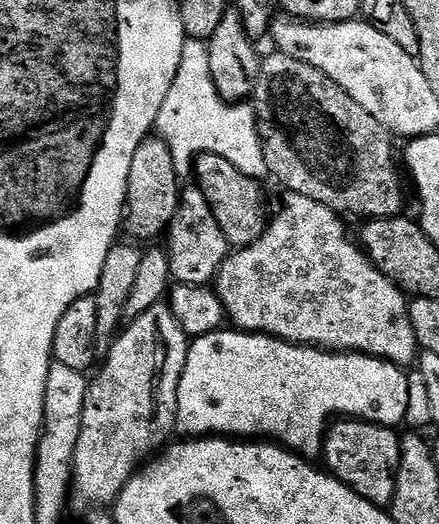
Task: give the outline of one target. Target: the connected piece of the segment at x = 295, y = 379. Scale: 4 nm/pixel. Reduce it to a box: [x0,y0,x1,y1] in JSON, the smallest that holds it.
[176,329,409,457]

